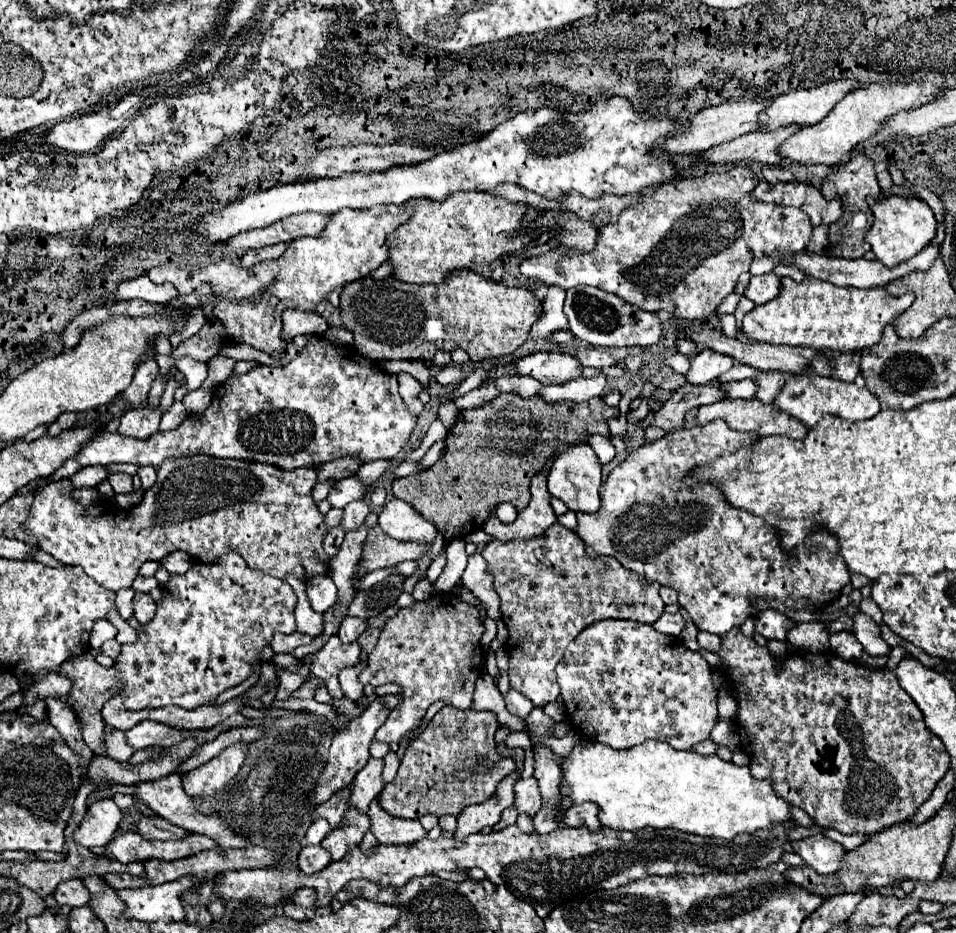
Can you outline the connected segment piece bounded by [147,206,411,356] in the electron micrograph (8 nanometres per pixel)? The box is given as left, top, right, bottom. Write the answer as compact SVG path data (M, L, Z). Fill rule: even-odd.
M405 206L343 210L333 214L331 224L325 228L325 232L321 232L321 236L293 240L291 244L287 244L285 254L277 260L265 260L251 268L243 268L237 256L221 258L207 266L167 262L163 266L151 268L147 276L153 282L171 282L179 290L179 294L191 294L201 284L211 284L211 290L217 296L213 316L223 324L227 336L233 338L233 342L249 344L255 350L273 356L285 352L287 342L283 338L281 314L275 314L277 306L269 304L271 296L277 296L279 302L289 300L293 304L293 310L315 312L315 306L325 300L331 290L367 276L387 260L385 240L397 226L407 222L409 216L411 208ZM257 292L261 294L259 302L255 302Z

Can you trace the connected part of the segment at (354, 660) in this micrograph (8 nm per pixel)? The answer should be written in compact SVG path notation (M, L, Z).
M331 636L319 652L305 656L309 660L311 676L321 678L325 682L325 688L329 690L333 700L345 698L337 676L343 668L359 664L359 652L361 652L361 648L357 642L355 644L343 644L339 640L339 636Z

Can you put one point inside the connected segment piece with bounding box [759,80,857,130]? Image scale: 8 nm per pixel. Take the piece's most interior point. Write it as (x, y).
(803, 107)

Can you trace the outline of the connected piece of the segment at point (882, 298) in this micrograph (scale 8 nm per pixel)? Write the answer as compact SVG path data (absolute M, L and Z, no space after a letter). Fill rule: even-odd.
M783 278L779 298L763 306L755 306L749 314L745 314L741 332L753 342L807 346L831 356L853 354L877 344L883 328L891 324L899 314L903 314L913 298L915 296L911 292L893 298L885 288L839 288L815 278L797 284L791 278Z

